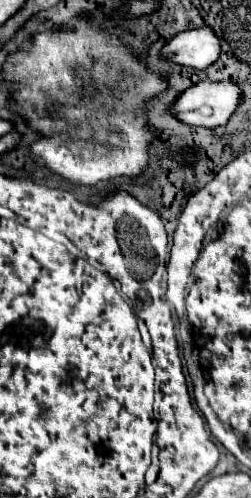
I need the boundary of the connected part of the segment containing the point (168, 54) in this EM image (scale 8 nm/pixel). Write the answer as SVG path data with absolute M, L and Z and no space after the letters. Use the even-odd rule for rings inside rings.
M201 26L177 34L171 42L167 42L161 56L175 64L205 70L219 60L221 44L211 26Z

